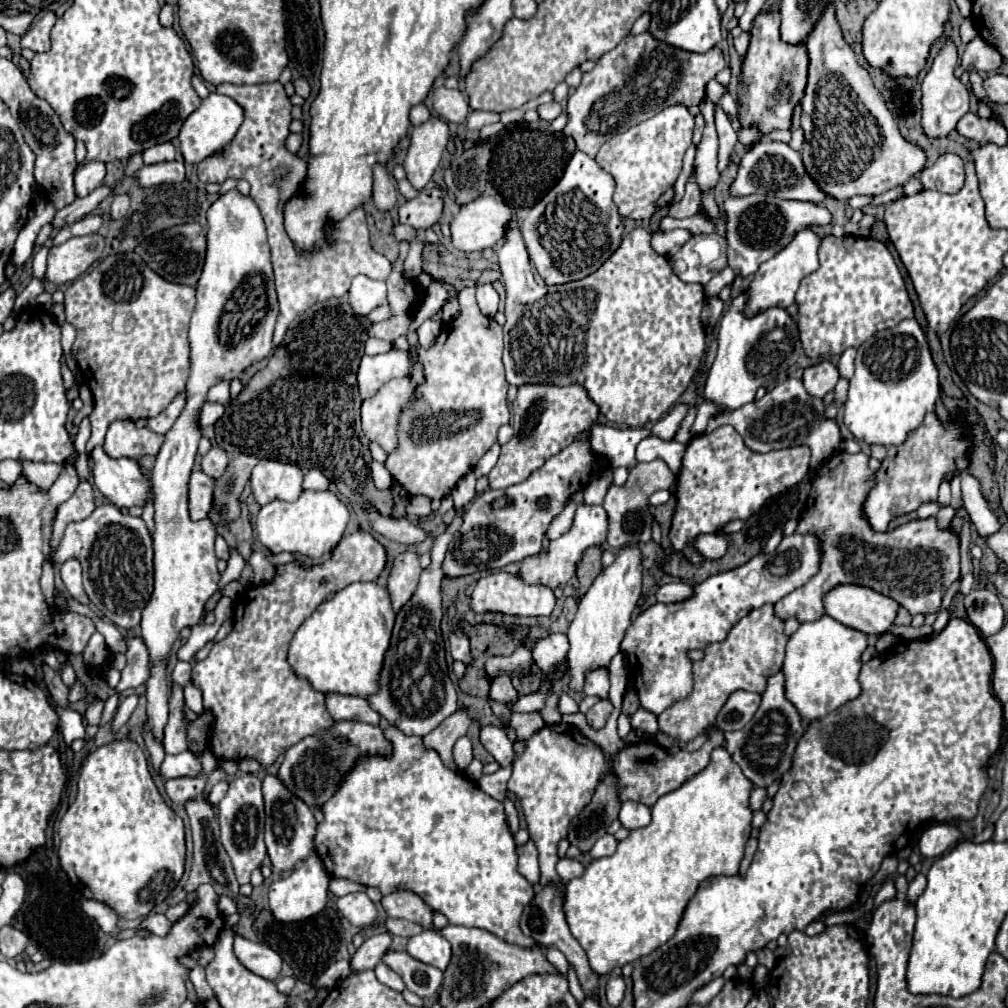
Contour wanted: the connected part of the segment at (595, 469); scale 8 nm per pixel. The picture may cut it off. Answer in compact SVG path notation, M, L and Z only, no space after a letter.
M590 431L580 433L572 445L562 449L558 455L550 457L544 467L532 473L524 483L510 485L506 489L488 489L482 495L474 497L464 513L464 521L454 533L446 559L444 559L444 575L460 577L486 569L500 569L508 563L522 561L542 551L542 539L546 535L552 519L564 509L570 497L588 487L594 479L598 479L602 469L602 459L594 453L590 445Z

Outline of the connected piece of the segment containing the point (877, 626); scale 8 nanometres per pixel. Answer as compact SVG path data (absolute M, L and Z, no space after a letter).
M838 585L834 587L826 597L824 597L824 605L826 605L826 613L840 621L842 625L862 631L866 635L884 635L886 631L890 631L890 627L894 625L894 619L898 615L898 603L892 601L890 597L876 593L868 587L860 587L860 585Z

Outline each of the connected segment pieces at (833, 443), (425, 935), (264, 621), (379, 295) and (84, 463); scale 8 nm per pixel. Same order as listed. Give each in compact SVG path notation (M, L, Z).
M786 379L784 383L776 385L768 391L762 399L742 405L732 413L718 413L710 417L706 431L712 431L720 425L732 425L744 439L744 443L758 453L768 453L774 449L806 445L812 451L812 469L818 469L832 453L840 449L840 429L834 419L828 419L826 405L820 397L812 397L800 379Z
M422 931L420 935L410 937L406 953L422 963L428 963L428 965L444 971L452 957L452 947L436 931Z
M356 531L344 535L334 547L330 559L322 565L312 565L304 569L298 561L276 567L276 577L268 585L252 585L244 591L244 597L236 601L234 607L234 629L230 635L214 643L210 655L204 661L196 661L192 667L192 683L202 691L204 709L214 715L214 729L210 737L210 751L216 759L244 759L254 757L262 767L270 767L286 749L296 745L308 735L316 735L328 729L334 721L328 717L324 695L314 691L308 681L296 677L286 661L288 645L306 617L310 617L316 607L334 591L340 591L356 581L376 581L386 567L386 549L368 531Z
M356 275L348 291L348 301L356 315L368 315L372 309L386 303L386 283L374 281L366 275Z
M80 455L80 457L76 459L74 467L76 467L76 471L78 471L80 481L88 481L88 479L92 479L92 475L90 475L90 465L88 465L88 457L86 457L86 455Z

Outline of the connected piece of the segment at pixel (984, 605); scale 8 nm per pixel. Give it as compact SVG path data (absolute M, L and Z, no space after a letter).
M974 589L964 597L970 623L984 635L998 633L1004 625L1004 609L1000 597L990 589Z

